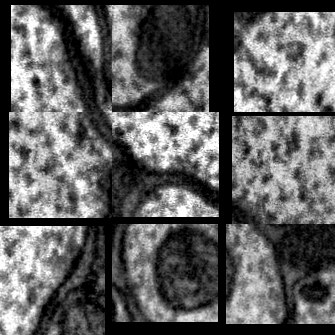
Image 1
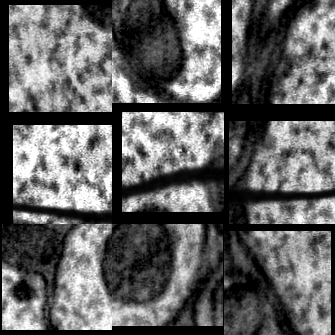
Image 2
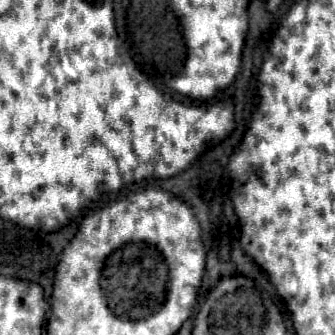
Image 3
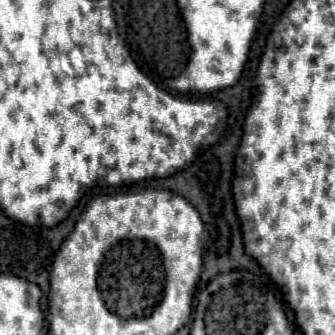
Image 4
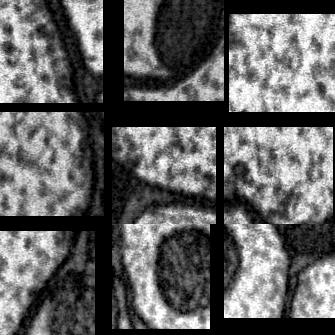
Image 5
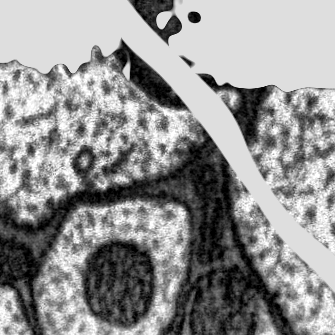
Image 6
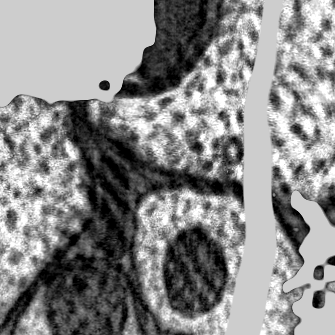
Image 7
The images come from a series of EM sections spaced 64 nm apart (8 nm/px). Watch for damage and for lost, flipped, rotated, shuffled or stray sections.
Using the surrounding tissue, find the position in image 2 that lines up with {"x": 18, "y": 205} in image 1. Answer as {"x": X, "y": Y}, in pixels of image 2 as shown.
{"x": 330, "y": 208}

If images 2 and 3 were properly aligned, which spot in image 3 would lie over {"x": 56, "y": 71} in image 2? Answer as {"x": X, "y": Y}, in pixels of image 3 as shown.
{"x": 48, "y": 55}

